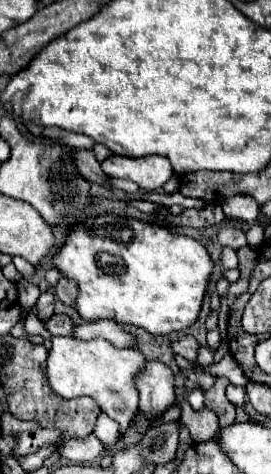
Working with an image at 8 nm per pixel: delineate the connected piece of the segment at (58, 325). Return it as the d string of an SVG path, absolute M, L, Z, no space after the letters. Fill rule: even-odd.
M53 315L47 321L47 329L51 335L73 335L75 323L67 315Z

